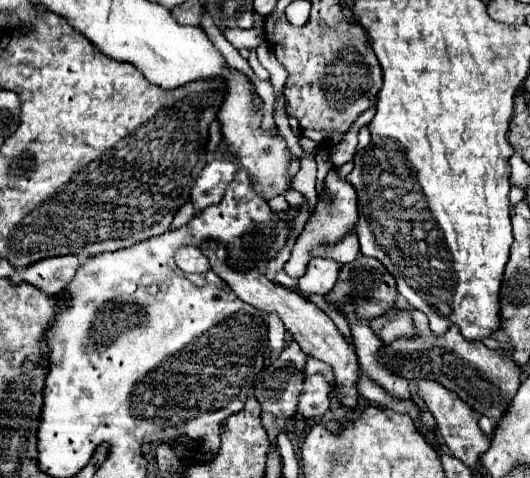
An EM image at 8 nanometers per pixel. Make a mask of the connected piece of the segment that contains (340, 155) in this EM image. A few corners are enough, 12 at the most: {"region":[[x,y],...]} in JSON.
{"region":[[369,108],[353,123],[341,142],[331,149],[336,167],[353,160],[358,132],[375,114]]}

